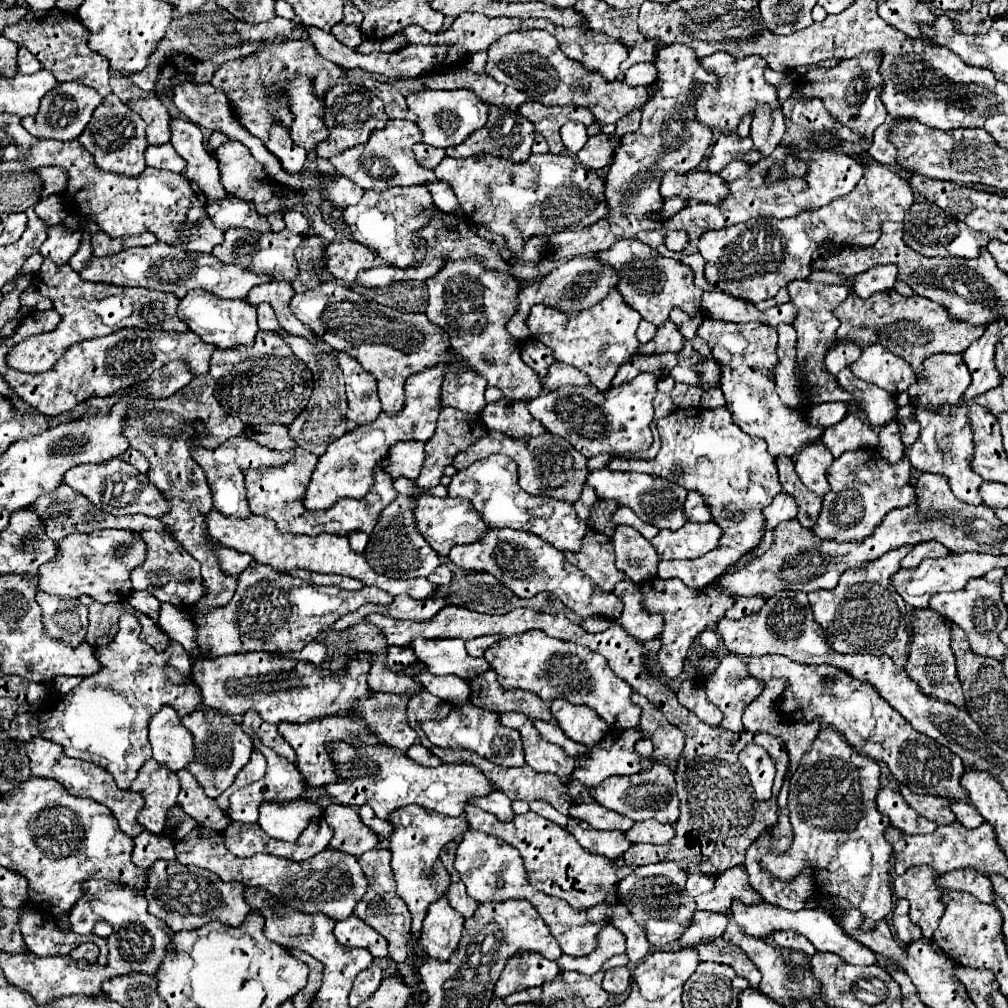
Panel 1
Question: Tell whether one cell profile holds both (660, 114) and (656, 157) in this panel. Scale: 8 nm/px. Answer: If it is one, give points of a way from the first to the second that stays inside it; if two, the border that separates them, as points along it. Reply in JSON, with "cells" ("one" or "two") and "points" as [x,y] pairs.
{"cells":"one","points":[[656,137]]}

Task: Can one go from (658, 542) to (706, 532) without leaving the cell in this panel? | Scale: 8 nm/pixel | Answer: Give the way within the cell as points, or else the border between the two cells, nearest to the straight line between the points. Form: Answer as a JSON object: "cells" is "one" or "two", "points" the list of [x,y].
{"cells":"one","points":[[682,536]]}

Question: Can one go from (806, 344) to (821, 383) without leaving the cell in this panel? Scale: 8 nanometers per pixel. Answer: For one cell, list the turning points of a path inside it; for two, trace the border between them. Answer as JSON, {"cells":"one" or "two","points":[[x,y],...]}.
{"cells":"one","points":[[817,364]]}

